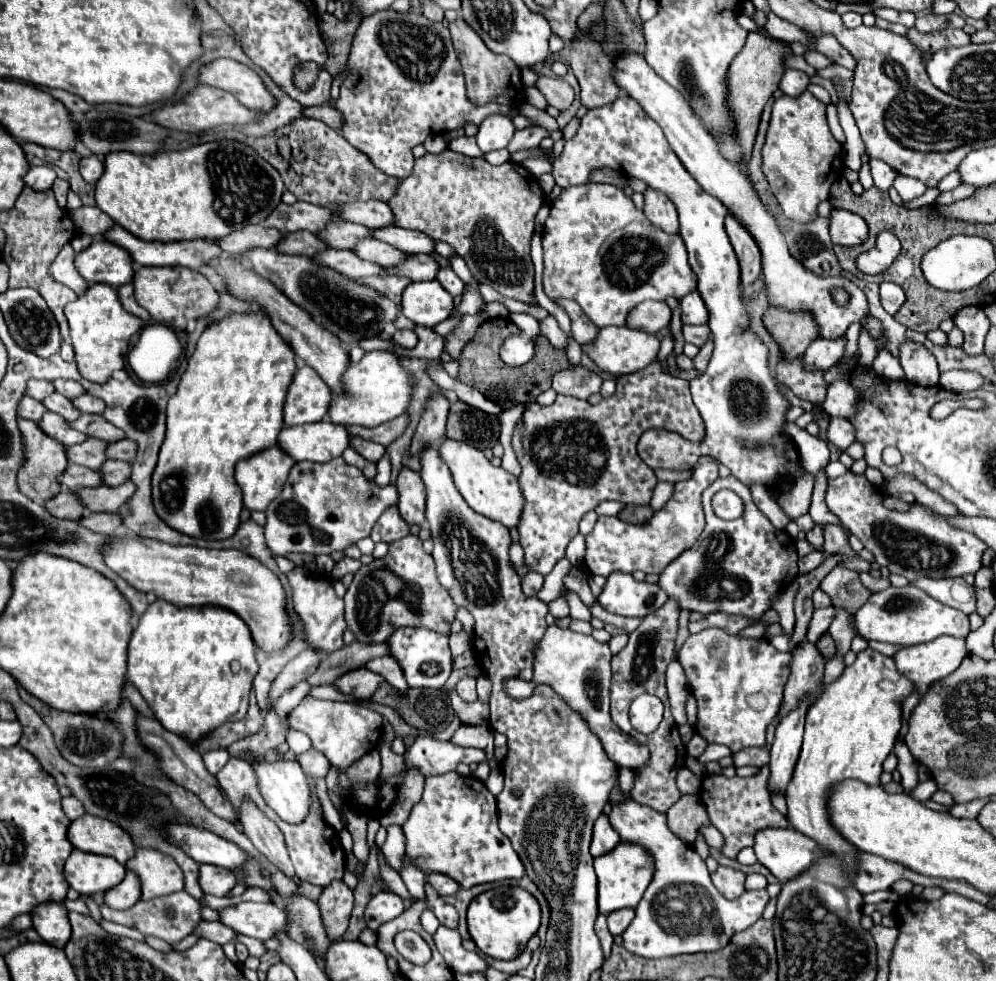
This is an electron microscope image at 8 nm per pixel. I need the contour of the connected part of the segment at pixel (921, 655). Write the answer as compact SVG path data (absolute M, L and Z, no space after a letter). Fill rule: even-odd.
M941 636L929 644L903 648L893 658L897 670L911 682L929 686L955 672L967 654L965 640L957 640L955 636Z

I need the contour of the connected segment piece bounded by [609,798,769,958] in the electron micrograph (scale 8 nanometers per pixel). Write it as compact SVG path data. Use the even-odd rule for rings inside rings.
M633 798L613 806L609 820L619 832L621 840L645 846L655 856L655 876L645 890L635 918L623 932L623 946L643 958L667 958L693 952L715 952L729 944L731 936L755 924L767 902L767 890L745 892L735 900L723 898L711 882L705 862L695 850L683 844L667 826L665 814L635 804Z

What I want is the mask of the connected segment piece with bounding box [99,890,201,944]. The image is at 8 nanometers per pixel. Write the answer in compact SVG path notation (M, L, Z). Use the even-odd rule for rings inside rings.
M185 890L181 892L175 892L175 894L169 894L169 896L161 896L161 898L155 898L155 900L139 900L133 908L129 910L113 910L109 908L107 904L99 904L99 910L101 910L101 916L105 920L111 920L111 922L117 922L117 924L123 924L123 926L129 926L129 928L135 928L139 930L141 934L153 934L157 938L163 938L165 942L173 944L185 936L189 936L189 932L197 926L197 922L201 922L201 916L199 916L199 900L193 900L193 896L189 896Z

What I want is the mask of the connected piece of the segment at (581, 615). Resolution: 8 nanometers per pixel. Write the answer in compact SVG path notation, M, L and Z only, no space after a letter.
M569 592L567 600L569 600L569 606L571 606L571 618L585 620L585 622L591 620L591 612L589 612L589 608L579 600L579 596L577 596L575 592Z

